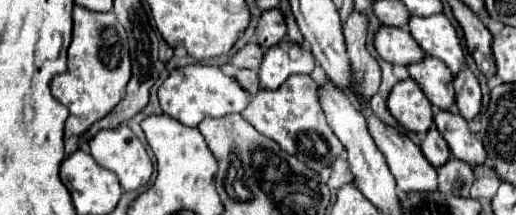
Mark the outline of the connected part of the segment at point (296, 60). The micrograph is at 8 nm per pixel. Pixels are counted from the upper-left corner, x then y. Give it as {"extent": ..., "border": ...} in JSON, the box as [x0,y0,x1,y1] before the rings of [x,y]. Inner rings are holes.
{"extent":[258,41,314,89],"border":[[[280,41],[264,53],[258,69],[262,89],[278,89],[294,73],[312,73],[314,57],[292,41]]]}

